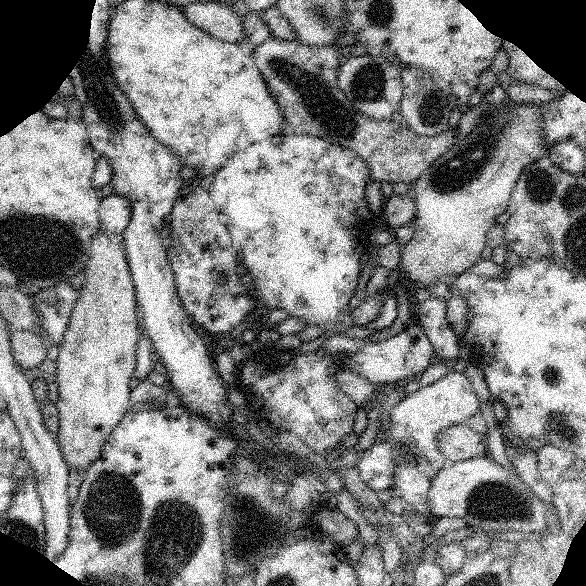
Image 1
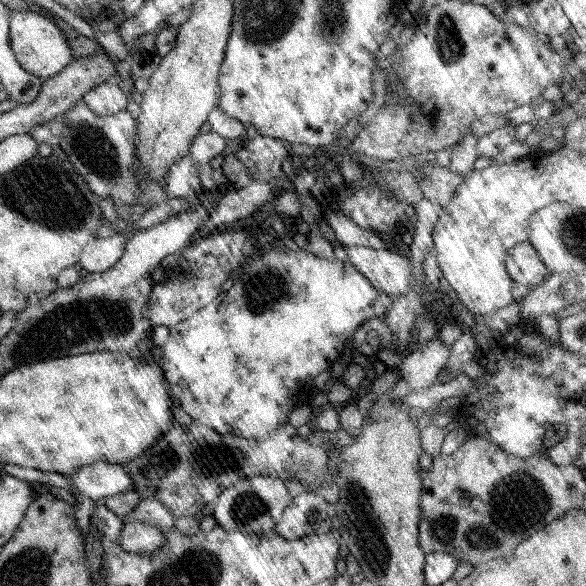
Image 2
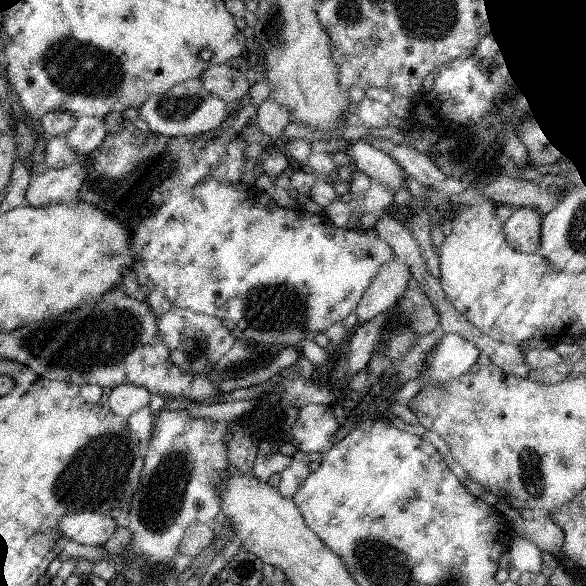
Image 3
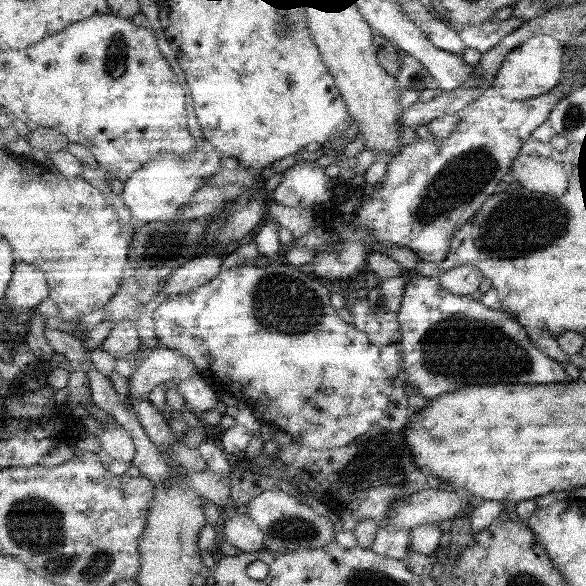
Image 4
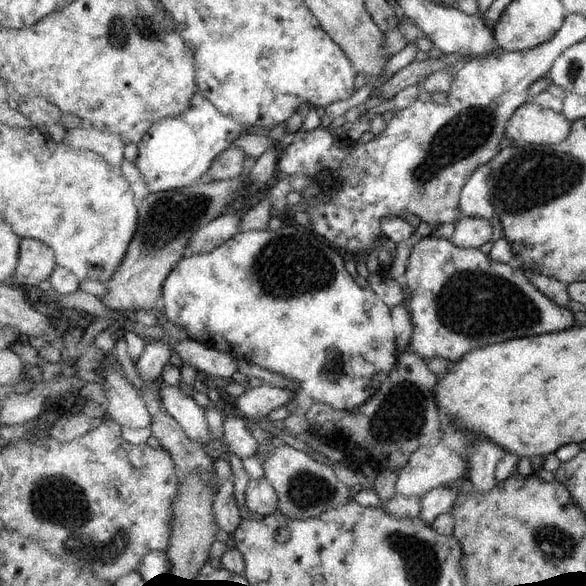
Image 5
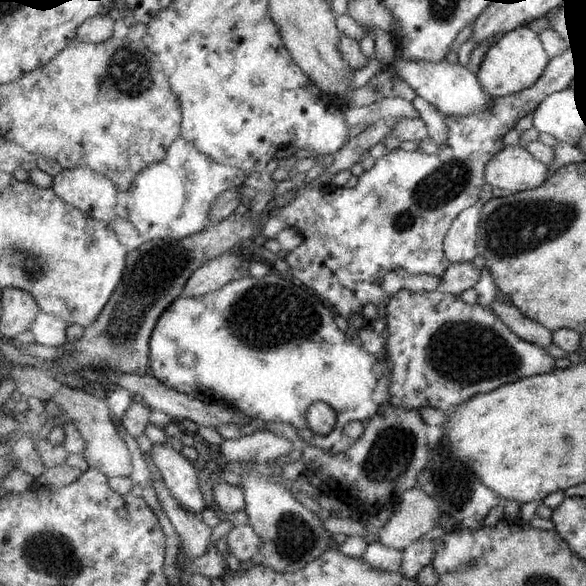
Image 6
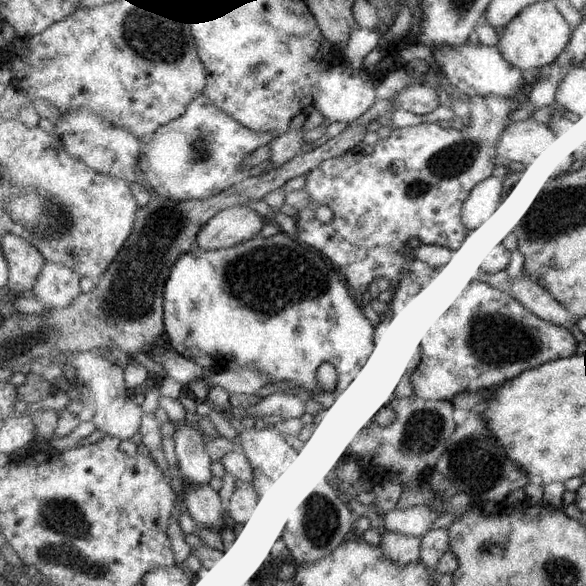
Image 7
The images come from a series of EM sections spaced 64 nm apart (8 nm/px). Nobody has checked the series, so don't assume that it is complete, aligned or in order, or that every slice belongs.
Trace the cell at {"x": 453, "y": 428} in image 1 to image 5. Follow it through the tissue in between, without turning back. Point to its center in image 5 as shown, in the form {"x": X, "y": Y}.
{"x": 38, "y": 262}

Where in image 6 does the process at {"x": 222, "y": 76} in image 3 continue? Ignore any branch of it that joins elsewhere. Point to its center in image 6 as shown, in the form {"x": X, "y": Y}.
{"x": 245, "y": 544}

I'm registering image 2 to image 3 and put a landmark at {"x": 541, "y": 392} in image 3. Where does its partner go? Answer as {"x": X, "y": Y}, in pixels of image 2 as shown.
{"x": 486, "y": 109}

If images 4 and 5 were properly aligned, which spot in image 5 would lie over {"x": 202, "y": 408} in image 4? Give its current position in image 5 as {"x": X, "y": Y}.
{"x": 219, "y": 375}

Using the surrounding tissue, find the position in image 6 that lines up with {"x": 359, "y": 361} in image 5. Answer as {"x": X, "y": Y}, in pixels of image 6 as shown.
{"x": 346, "y": 409}

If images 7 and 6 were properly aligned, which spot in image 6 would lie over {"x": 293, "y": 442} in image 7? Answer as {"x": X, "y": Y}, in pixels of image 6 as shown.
{"x": 287, "y": 479}

